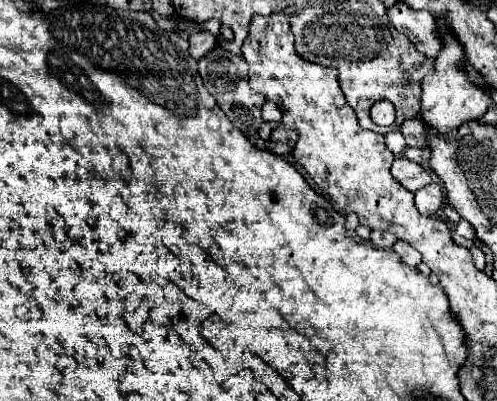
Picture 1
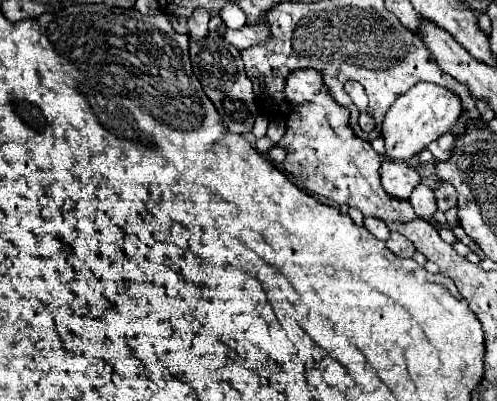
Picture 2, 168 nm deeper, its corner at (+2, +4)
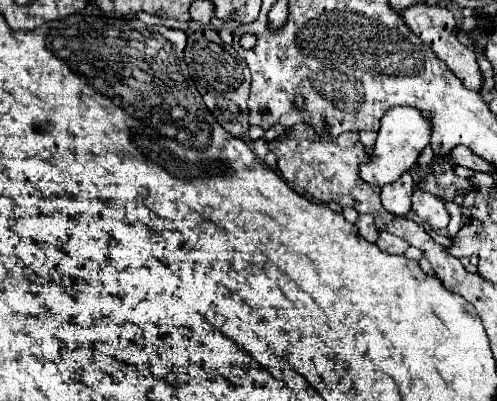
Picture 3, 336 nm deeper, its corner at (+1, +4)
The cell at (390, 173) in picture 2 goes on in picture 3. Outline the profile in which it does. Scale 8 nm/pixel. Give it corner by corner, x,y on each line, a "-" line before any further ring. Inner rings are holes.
404,172
396,182
386,184
382,188
382,206
398,216
406,216
410,212
410,196
412,196
414,180
410,172

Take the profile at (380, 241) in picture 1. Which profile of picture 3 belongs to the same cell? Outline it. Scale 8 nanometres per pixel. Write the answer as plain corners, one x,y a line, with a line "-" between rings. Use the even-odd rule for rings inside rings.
362,214
362,216
358,218
356,226
358,226
360,236
364,236
368,242
376,242
376,240
378,240
378,234
380,234
380,232
378,232
378,228
376,228
376,224
374,224
374,218
372,218
372,216

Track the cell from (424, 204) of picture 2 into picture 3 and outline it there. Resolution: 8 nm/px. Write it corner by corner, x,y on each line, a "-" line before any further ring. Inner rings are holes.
414,188
412,210
422,222
430,224
434,230
444,230
448,226
450,216
448,216
448,212
444,208
444,202
440,202
440,198
436,198
430,192

